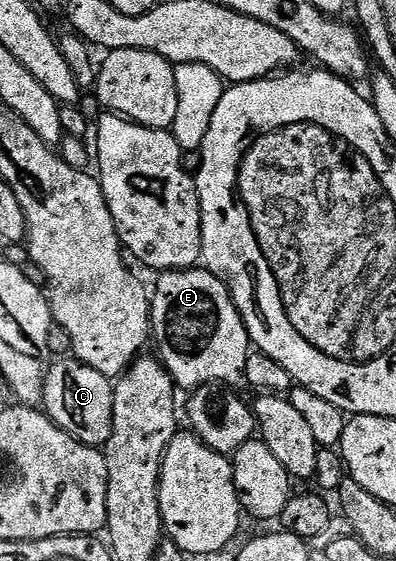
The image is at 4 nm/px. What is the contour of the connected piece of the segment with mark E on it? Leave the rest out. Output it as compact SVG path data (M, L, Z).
M204 268L164 271L158 278L150 297L152 337L176 387L191 392L203 384L240 383L251 343L226 284Z

